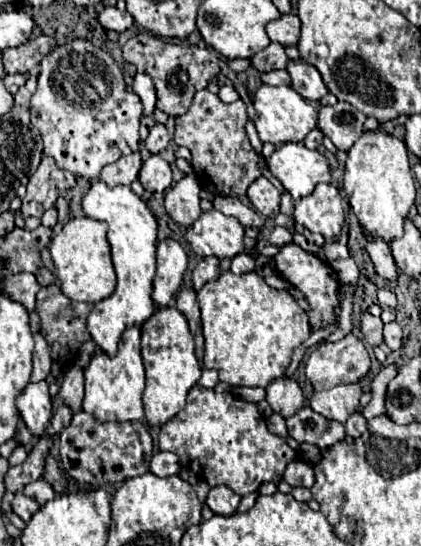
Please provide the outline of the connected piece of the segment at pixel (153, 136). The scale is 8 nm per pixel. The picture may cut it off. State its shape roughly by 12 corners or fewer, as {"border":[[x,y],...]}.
{"border":[[155,123],[145,147],[161,153],[169,143],[165,125]]}

